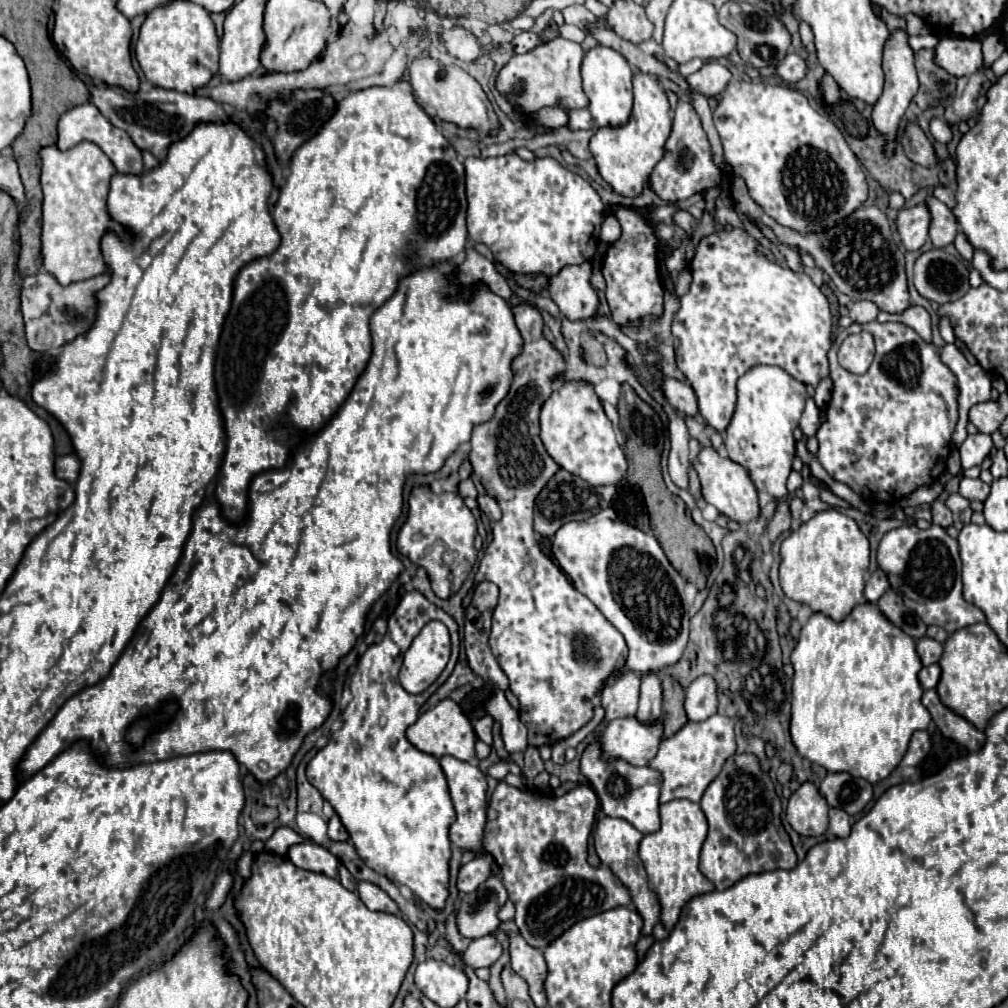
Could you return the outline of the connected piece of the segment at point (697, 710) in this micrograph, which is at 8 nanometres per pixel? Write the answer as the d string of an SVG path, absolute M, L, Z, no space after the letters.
M710 675L698 677L688 689L686 689L686 701L684 711L690 721L704 721L710 715L714 715L718 709L716 699L716 683L710 679Z

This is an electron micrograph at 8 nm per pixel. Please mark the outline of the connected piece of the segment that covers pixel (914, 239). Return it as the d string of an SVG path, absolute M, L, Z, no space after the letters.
M926 205L898 211L896 215L896 231L906 251L916 251L926 243L928 227L930 227L930 213L926 211Z

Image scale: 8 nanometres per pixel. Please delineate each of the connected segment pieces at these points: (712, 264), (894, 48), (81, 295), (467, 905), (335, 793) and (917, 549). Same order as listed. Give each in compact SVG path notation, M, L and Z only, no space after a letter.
M730 229L730 231L716 231L714 235L708 235L700 241L698 249L696 249L696 255L694 255L694 261L692 261L692 283L690 283L690 289L688 293L682 295L682 307L680 311L674 315L674 321L672 321L672 335L674 335L674 349L676 349L676 363L678 363L678 369L686 375L688 383L692 385L696 397L698 397L698 413L704 417L704 421L716 429L718 433L724 433L730 419L732 419L732 413L734 413L734 407L736 407L736 381L740 375L744 375L754 363L774 363L778 367L782 367L784 371L788 371L790 375L794 375L798 381L802 383L810 383L810 385L818 385L818 379L824 379L828 377L828 359L826 359L826 353L832 345L830 341L830 335L832 335L832 313L830 313L830 307L828 307L828 301L826 297L822 295L822 291L812 283L812 279L806 275L806 273L794 273L790 269L784 269L780 267L778 263L772 263L768 261L764 255L760 255L756 251L758 243L742 229Z
M896 29L890 33L886 47L884 47L884 59L882 59L882 69L886 75L886 85L882 97L876 101L872 109L872 123L882 135L896 135L900 121L904 117L904 111L908 109L908 103L918 91L918 77L916 77L916 67L914 67L914 51L908 45L908 33L904 29Z
M46 271L24 277L22 295L20 295L22 299L20 311L26 323L28 347L32 351L44 353L50 349L60 349L70 339L76 339L76 335L86 333L94 323L94 311L96 311L94 293L100 291L108 281L110 281L110 275L104 273L104 275L78 281L78 283L70 283L64 287Z
M492 875L478 891L468 893L458 913L458 929L464 937L478 939L490 935L498 925L498 911L508 901L506 887L498 875Z
M410 591L402 597L396 611L388 619L388 633L384 635L384 639L376 645L370 645L368 651L362 655L362 659L358 661L358 665L352 669L350 675L352 701L342 713L342 729L332 733L328 745L320 749L316 757L308 763L306 775L310 783L322 793L322 797L334 807L336 815L340 817L342 825L350 835L350 841L356 847L358 857L374 871L388 877L392 883L410 887L412 893L418 895L424 903L428 903L432 909L442 911L450 895L448 881L450 881L452 847L450 847L448 829L454 823L456 813L438 759L418 751L404 737L406 729L418 719L418 711L422 703L426 703L426 699L436 691L440 681L418 695L410 695L408 691L404 691L398 681L398 669L402 665L404 651L410 647L412 639L420 633L420 629L432 619L442 621L448 627L452 641L458 641L458 625L450 615L446 615L442 609L432 605L418 591Z
M934 523L928 529L918 529L916 525L892 529L880 539L876 561L888 575L892 591L898 593L904 599L904 605L916 611L926 625L938 625L948 633L954 633L962 627L986 621L978 607L962 599L962 563L958 555L958 541L952 539L946 529Z

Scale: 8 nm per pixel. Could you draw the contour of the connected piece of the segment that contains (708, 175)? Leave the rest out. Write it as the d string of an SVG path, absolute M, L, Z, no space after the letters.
M678 101L678 107L674 111L672 119L672 133L664 147L662 161L654 167L654 173L650 177L650 187L656 191L660 199L666 201L684 201L694 193L708 191L720 183L720 171L712 163L712 153L708 145L708 137L702 129L702 123L694 111L694 107L688 101Z

